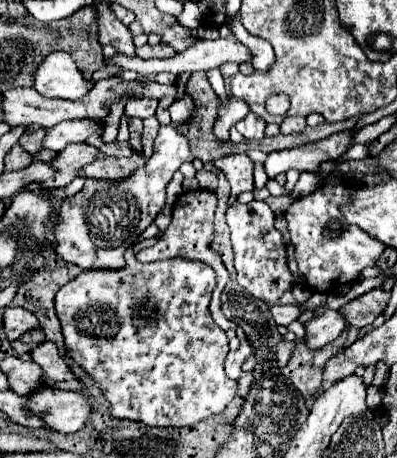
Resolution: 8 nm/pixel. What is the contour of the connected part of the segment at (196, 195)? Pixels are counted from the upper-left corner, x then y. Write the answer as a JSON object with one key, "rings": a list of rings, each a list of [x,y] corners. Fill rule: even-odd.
{"rings":[[[198,188],[198,190],[190,190],[190,192],[184,192],[174,208],[172,208],[172,222],[170,226],[166,228],[166,232],[162,234],[160,240],[156,242],[150,242],[148,246],[144,246],[136,258],[140,262],[156,262],[156,260],[170,260],[170,258],[186,258],[186,260],[196,260],[196,262],[204,262],[208,264],[210,268],[214,268],[216,272],[216,278],[218,278],[218,284],[214,288],[214,296],[212,296],[212,302],[210,302],[210,314],[214,318],[214,322],[222,328],[222,330],[228,330],[230,328],[230,322],[222,316],[220,312],[220,294],[226,286],[226,278],[228,278],[228,270],[224,268],[222,260],[220,260],[220,254],[212,250],[212,240],[214,240],[214,210],[216,210],[216,194],[210,192],[210,190],[204,190],[204,188]]]}

